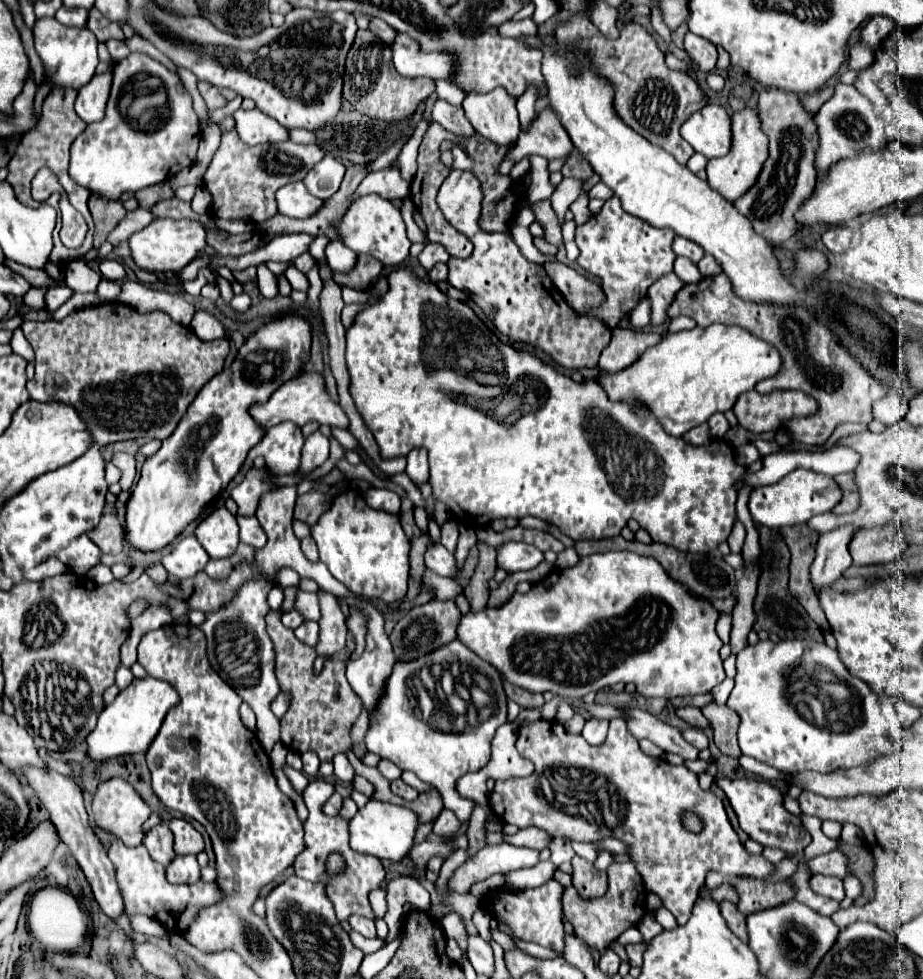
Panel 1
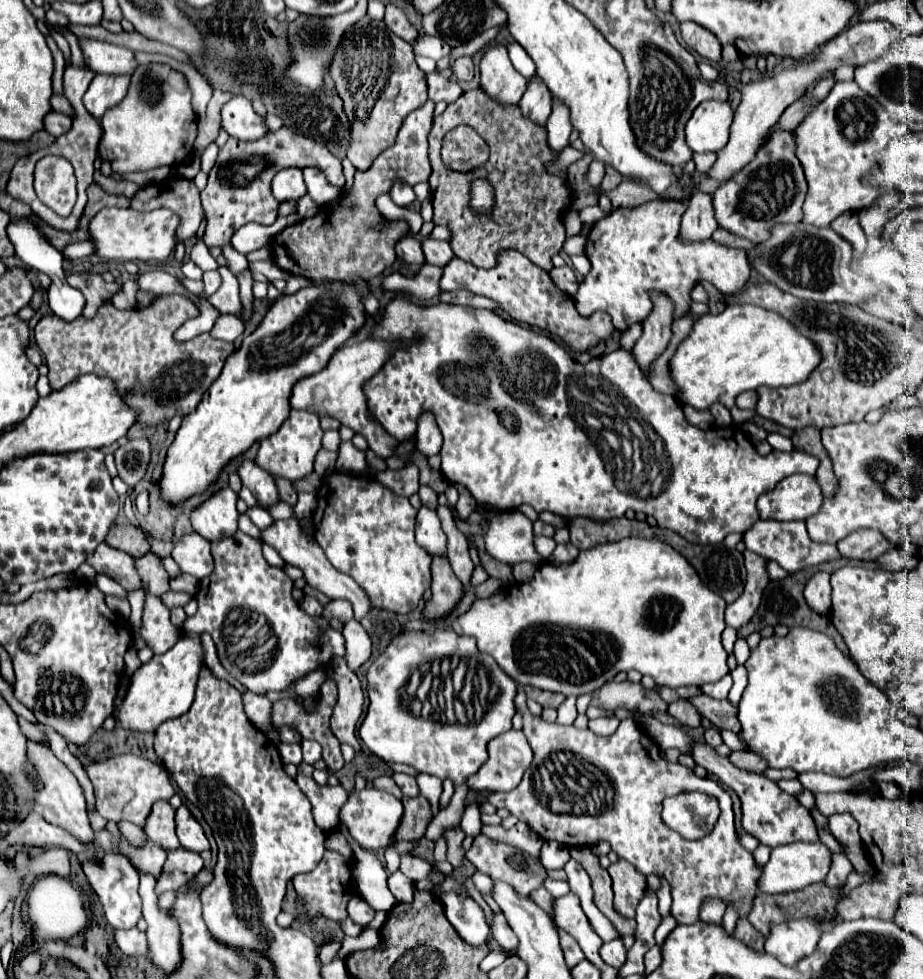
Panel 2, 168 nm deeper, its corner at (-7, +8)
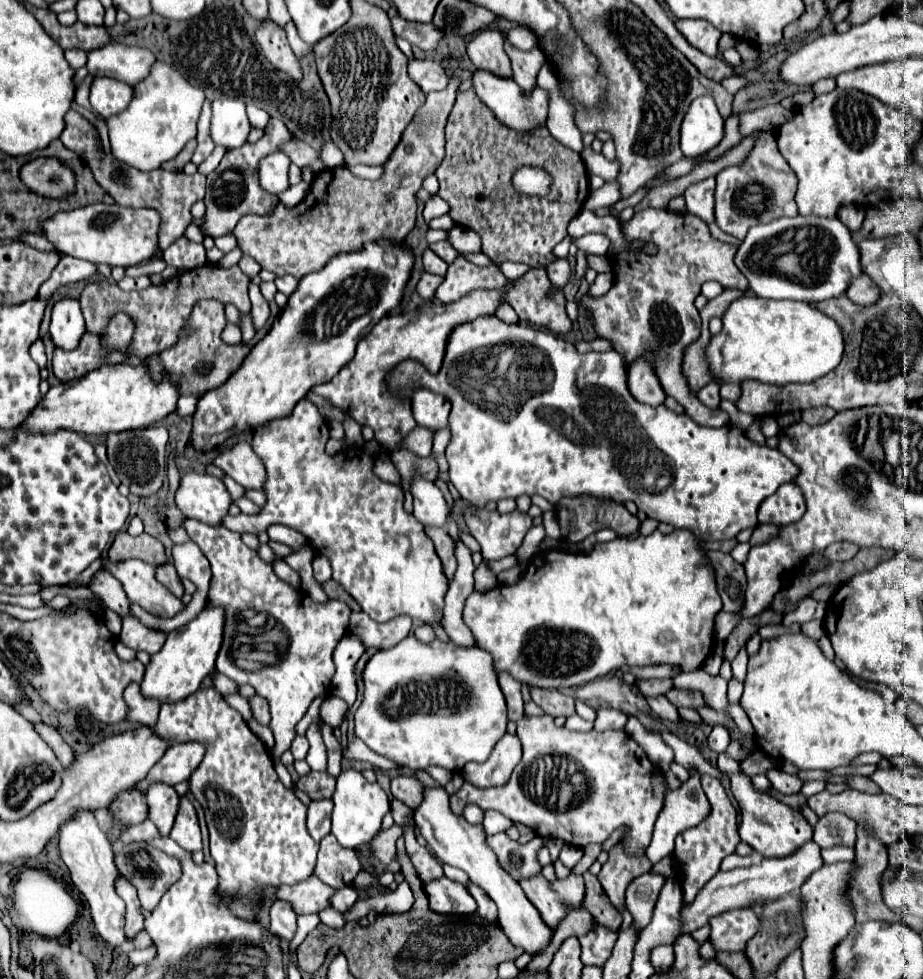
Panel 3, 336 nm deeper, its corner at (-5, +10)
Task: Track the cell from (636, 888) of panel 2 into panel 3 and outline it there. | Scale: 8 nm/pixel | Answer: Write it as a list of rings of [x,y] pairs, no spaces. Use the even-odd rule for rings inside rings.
[[[617,842],[609,850],[609,858],[607,858],[607,862],[603,864],[603,868],[599,872],[599,882],[605,890],[605,894],[609,896],[611,904],[615,904],[615,908],[623,910],[623,906],[625,906],[625,888],[637,876],[641,876],[643,872],[649,872],[651,866],[653,864],[647,860],[645,854],[643,856],[629,856],[621,842]]]

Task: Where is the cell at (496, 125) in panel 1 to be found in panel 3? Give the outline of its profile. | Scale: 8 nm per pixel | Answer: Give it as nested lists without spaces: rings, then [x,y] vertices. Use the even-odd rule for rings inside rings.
[[[481,30],[467,44],[467,54],[477,70],[487,70],[497,76],[511,76],[511,62],[503,52],[503,36],[499,30]]]

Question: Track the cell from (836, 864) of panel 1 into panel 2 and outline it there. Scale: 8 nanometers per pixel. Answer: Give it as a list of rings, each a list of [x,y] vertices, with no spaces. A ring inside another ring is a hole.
[[[793,842],[773,848],[769,862],[763,866],[763,874],[759,878],[759,890],[769,894],[801,890],[813,882],[821,882],[831,866],[831,850],[823,842]]]

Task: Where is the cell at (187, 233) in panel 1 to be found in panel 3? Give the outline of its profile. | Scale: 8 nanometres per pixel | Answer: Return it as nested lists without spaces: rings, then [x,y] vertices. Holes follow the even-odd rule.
[[[89,204],[71,212],[57,212],[41,224],[45,238],[61,256],[73,256],[91,264],[135,266],[157,250],[159,214],[155,210],[133,210],[119,204]]]

